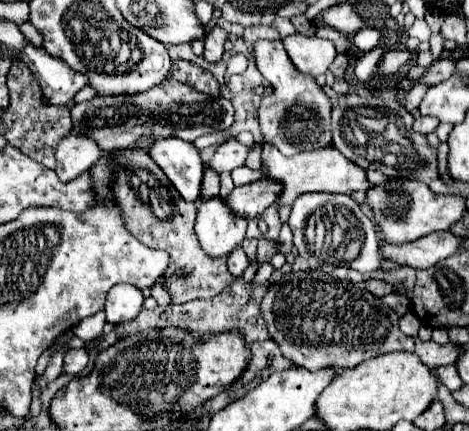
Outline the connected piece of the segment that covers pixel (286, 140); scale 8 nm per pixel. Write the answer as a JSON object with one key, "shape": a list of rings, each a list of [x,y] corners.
{"shape":[[[257,41],[255,43],[255,63],[261,75],[271,83],[273,91],[263,97],[259,107],[259,127],[263,133],[263,141],[275,145],[283,155],[297,155],[299,151],[315,151],[331,147],[331,99],[325,95],[323,87],[317,85],[315,77],[305,75],[295,69],[281,41]]]}

